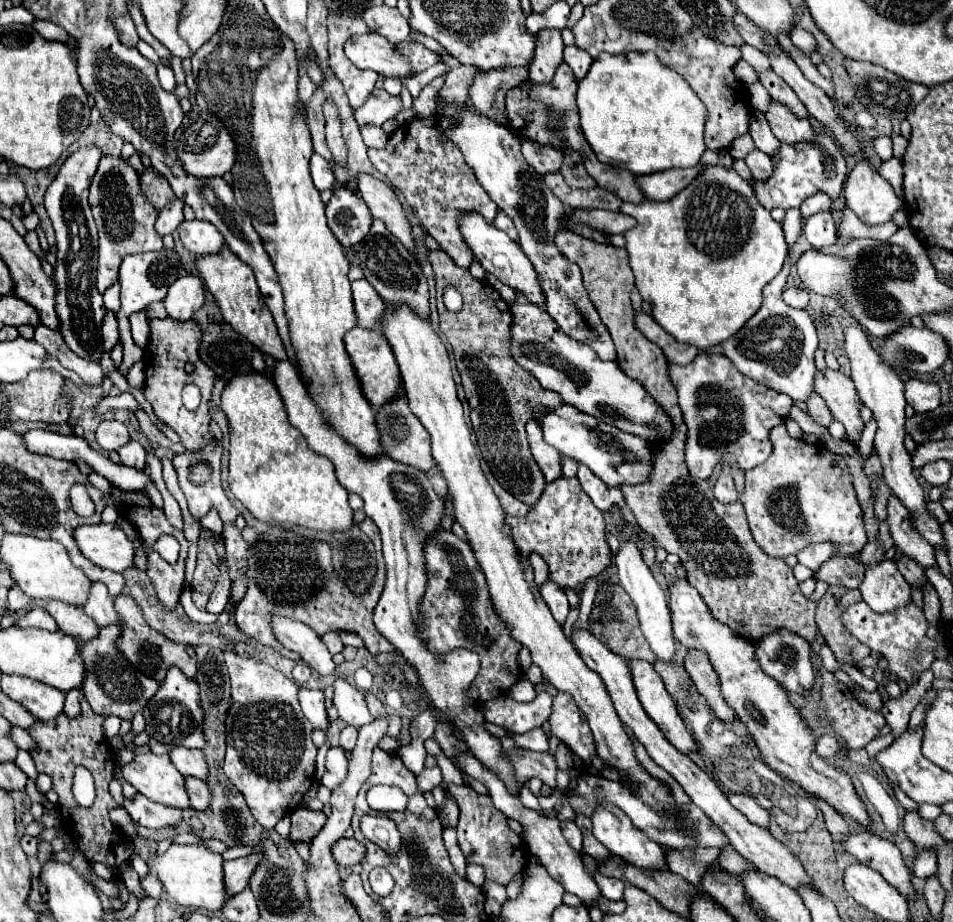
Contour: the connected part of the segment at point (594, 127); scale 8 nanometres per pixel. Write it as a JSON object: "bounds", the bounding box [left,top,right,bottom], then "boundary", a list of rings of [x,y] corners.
{"bounds":[577,53,705,175],"boundary":[[[601,53],[587,75],[579,81],[577,107],[581,115],[581,129],[595,151],[597,159],[607,165],[625,167],[635,175],[649,175],[667,169],[687,169],[695,167],[705,151],[703,131],[705,131],[705,105],[689,83],[669,67],[661,65],[657,55],[647,53]]]}

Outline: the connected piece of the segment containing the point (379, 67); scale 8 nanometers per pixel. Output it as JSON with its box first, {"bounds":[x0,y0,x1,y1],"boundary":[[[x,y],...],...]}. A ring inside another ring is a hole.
{"bounds":[345,33,409,77],"boundary":[[[377,33],[357,35],[355,39],[349,39],[345,55],[359,69],[373,69],[379,75],[409,77],[407,59],[397,55],[393,45],[389,45],[389,41]]]}

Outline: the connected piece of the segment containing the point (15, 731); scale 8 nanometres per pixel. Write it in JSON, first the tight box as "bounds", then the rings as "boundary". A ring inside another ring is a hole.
{"bounds":[11,725,35,751],"boundary":[[[17,725],[11,727],[11,739],[15,739],[15,743],[19,745],[19,749],[25,749],[25,751],[31,751],[31,749],[35,747],[31,735],[29,735],[25,729],[17,727]]]}

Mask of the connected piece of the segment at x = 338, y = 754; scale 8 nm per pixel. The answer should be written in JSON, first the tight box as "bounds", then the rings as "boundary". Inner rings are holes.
{"bounds":[321,747,347,791],"boundary":[[[331,747],[327,751],[327,771],[321,777],[321,783],[333,791],[343,779],[347,779],[347,759],[341,747]]]}

